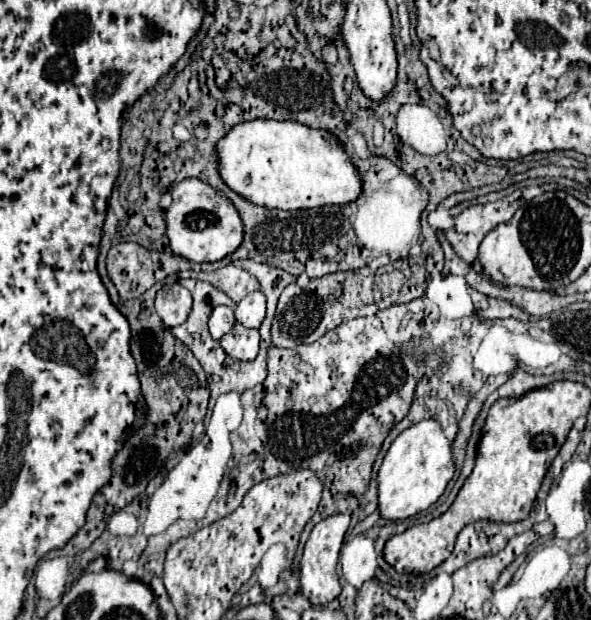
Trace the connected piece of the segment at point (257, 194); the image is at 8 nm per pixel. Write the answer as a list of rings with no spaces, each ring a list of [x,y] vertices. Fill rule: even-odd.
[[[252,119],[234,125],[218,143],[218,173],[222,181],[254,205],[268,209],[312,209],[322,205],[344,205],[360,195],[360,173],[348,159],[342,143],[332,133],[300,125],[298,121]]]

